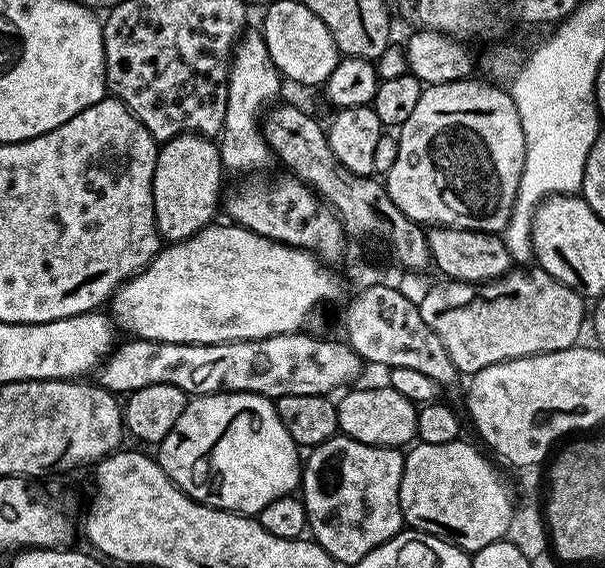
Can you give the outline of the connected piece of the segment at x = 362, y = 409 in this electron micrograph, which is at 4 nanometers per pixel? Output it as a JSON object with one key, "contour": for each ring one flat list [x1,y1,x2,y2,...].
{"contour":[[388,386,360,388,346,391,342,395,346,396,336,401,338,429,344,435,364,444,378,444,384,448,401,448,408,445,417,435,418,405]]}

